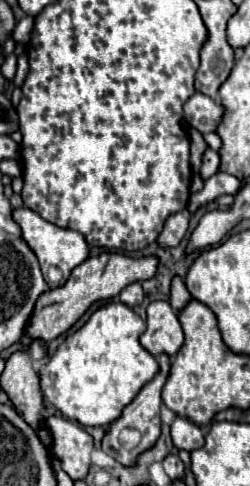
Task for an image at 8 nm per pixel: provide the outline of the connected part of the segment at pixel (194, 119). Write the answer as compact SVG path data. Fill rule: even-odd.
M199 91L193 97L189 97L189 101L183 105L183 111L185 111L187 123L201 133L215 131L215 127L221 121L221 113L223 113L221 105L215 99Z

